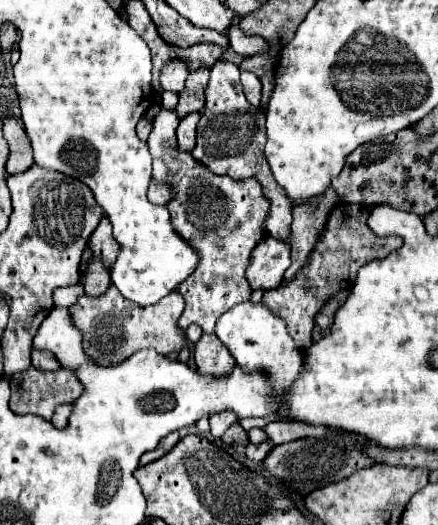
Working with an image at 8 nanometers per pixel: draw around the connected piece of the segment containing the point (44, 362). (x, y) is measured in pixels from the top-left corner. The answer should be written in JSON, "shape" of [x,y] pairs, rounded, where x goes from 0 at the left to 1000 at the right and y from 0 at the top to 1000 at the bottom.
{"shape":[[[73,669],[73,699],[91,707],[132,707],[137,691],[114,669]]]}

